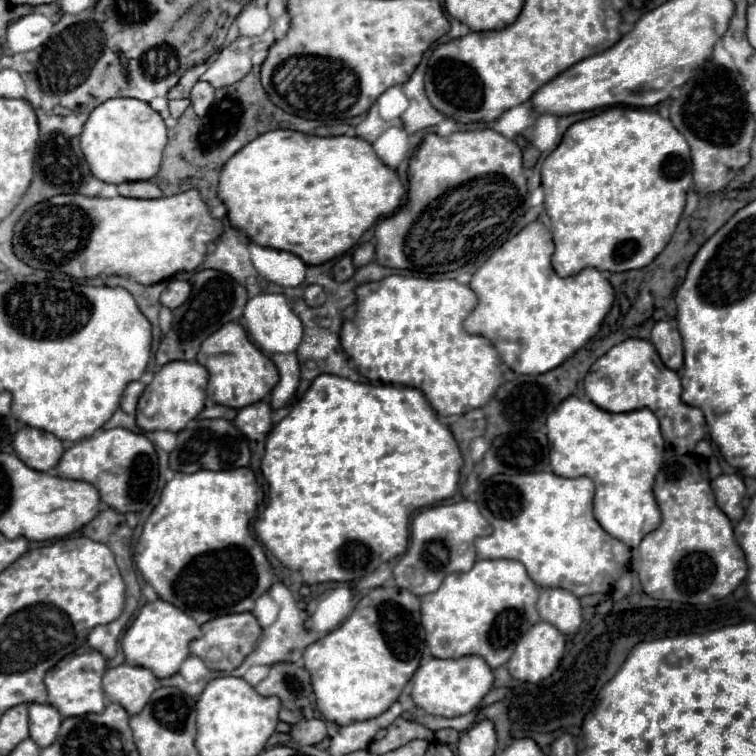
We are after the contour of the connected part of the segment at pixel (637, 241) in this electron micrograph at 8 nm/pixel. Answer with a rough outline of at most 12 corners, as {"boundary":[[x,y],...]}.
{"boundary":[[656,111],[570,125],[542,163],[554,271],[650,265],[690,147]]}

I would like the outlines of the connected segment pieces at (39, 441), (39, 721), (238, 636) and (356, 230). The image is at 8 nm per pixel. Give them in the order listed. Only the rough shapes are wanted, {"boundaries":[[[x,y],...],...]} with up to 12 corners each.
{"boundaries":[[[20,429],[12,447],[36,471],[54,469],[64,453],[56,435]],[[50,703],[30,705],[30,739],[56,741],[62,715]],[[252,613],[202,625],[190,653],[232,671],[254,651],[262,627]],[[266,131],[220,171],[234,229],[306,265],[404,185],[360,137]]]}

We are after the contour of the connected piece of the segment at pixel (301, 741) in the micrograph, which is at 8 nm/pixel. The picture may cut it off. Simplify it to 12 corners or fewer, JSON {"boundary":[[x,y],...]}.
{"boundary":[[304,719],[290,725],[298,745],[318,745],[326,737],[324,721]]}

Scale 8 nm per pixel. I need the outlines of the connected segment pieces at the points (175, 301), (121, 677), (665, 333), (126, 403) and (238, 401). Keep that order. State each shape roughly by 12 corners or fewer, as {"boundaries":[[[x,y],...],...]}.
{"boundaries":[[[172,279],[160,295],[168,309],[180,307],[190,295],[190,283]],[[118,665],[106,671],[108,701],[136,715],[156,691],[146,667]],[[668,321],[652,329],[652,345],[668,369],[684,365],[682,339]],[[134,381],[122,395],[122,409],[128,415],[136,413],[144,385]],[[226,323],[196,361],[208,399],[242,409],[280,381],[276,365]]]}

